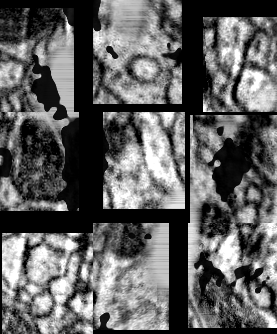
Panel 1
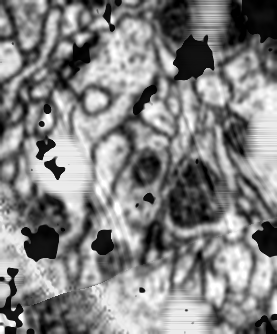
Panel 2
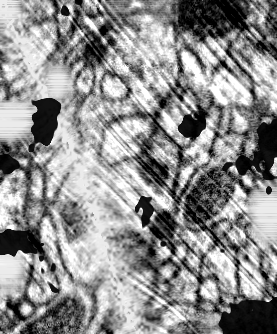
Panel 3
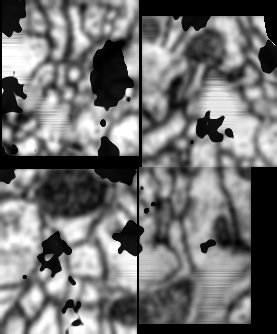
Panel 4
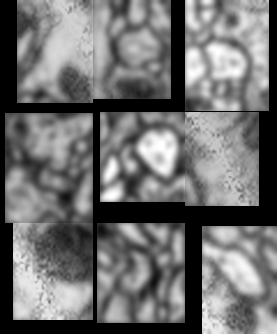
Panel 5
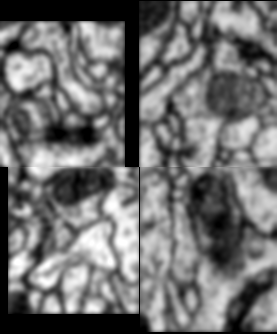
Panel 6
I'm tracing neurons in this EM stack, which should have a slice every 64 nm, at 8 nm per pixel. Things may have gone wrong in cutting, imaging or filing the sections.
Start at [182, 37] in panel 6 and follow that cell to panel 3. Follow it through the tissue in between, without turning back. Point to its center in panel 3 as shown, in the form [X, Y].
[198, 155]

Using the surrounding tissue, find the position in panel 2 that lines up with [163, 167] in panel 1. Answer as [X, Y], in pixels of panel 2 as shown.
[100, 206]

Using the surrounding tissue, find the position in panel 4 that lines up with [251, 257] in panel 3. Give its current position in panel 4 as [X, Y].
[276, 122]

